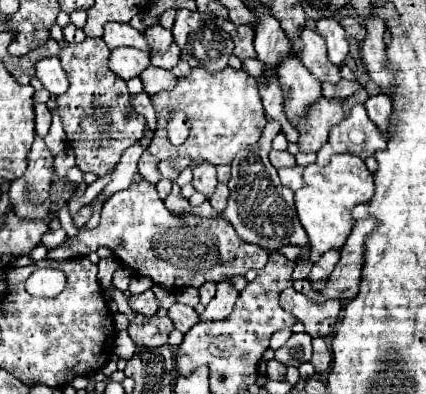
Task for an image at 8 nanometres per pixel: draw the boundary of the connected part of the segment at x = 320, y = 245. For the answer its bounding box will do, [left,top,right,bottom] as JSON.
[295,155,373,263]

